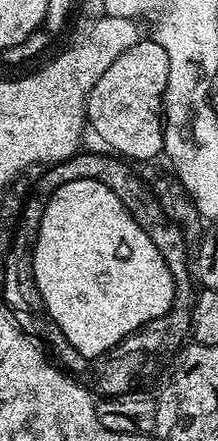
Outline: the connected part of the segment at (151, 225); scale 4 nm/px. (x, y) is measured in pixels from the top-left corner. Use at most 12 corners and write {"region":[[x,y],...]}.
{"region":[[83,150],[40,171],[43,204],[70,180],[96,179],[149,234],[175,283],[172,310],[193,310],[197,284],[184,229],[115,154]]}

